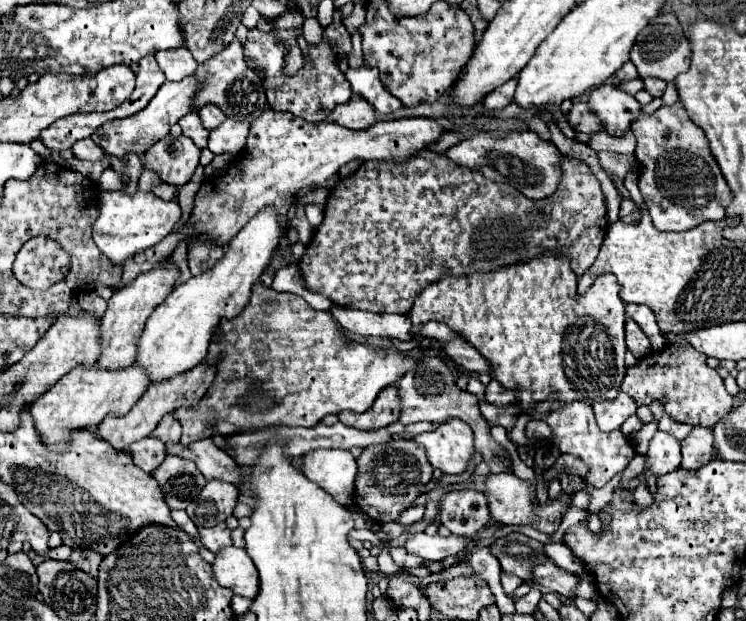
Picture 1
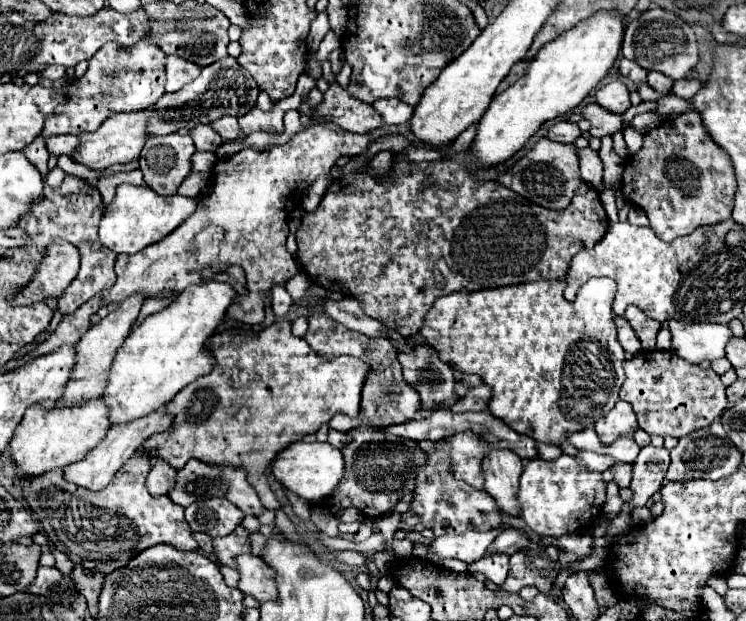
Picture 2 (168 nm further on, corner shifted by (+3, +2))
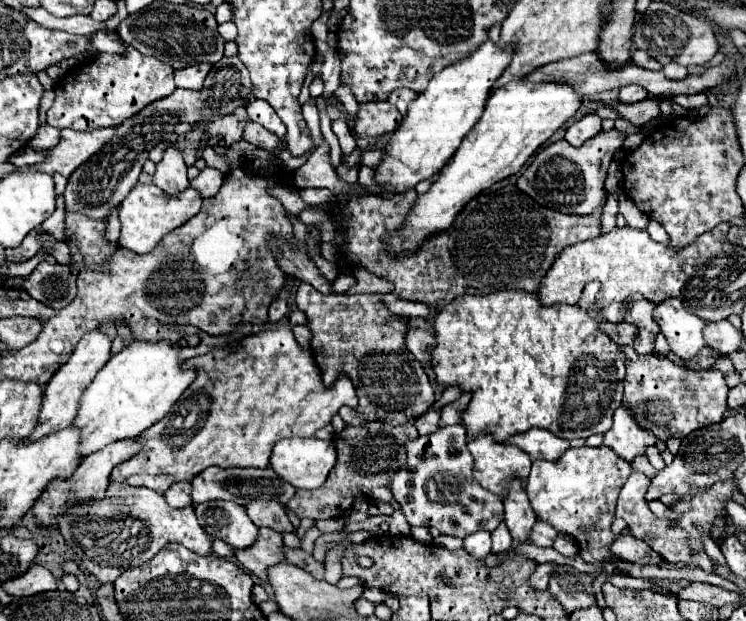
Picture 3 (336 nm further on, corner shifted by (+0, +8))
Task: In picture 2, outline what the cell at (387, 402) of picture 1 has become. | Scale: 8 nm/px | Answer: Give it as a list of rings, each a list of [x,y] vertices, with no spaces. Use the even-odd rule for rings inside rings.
[[[313,310],[307,316],[307,322],[309,322],[309,330],[305,334],[305,340],[315,350],[315,354],[319,354],[325,360],[333,360],[333,356],[343,356],[343,354],[357,356],[357,358],[365,360],[365,364],[369,364],[369,368],[371,368],[365,382],[363,382],[359,416],[357,418],[349,418],[345,414],[333,416],[333,420],[329,422],[329,426],[333,430],[349,432],[349,430],[359,428],[359,426],[387,428],[387,426],[403,424],[403,422],[417,418],[417,412],[421,410],[421,398],[417,398],[417,392],[413,390],[413,386],[409,386],[403,380],[401,364],[397,360],[397,350],[389,338],[367,338],[359,332],[347,330],[345,326],[341,326],[339,322],[335,322],[333,318],[329,318],[321,310]]]

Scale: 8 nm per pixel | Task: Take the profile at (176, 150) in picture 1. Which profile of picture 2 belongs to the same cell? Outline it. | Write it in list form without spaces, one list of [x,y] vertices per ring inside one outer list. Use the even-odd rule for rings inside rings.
[[[167,134],[149,138],[139,156],[145,184],[161,196],[173,196],[191,172],[193,152],[191,136]]]

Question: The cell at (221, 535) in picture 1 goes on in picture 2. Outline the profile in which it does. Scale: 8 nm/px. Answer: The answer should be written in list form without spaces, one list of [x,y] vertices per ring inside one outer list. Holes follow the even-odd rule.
[[[239,526],[229,536],[215,538],[213,544],[215,544],[215,556],[219,558],[219,562],[223,566],[231,566],[231,568],[237,568],[237,564],[235,564],[237,554],[249,554],[251,552],[249,530],[245,530],[243,526]]]

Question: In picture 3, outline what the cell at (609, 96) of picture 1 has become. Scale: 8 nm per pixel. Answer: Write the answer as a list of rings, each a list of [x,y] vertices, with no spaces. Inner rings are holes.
[[[624,86],[624,88],[620,88],[620,102],[624,102],[624,104],[640,102],[646,96],[648,96],[648,92],[644,92],[644,88],[640,88],[640,86]]]

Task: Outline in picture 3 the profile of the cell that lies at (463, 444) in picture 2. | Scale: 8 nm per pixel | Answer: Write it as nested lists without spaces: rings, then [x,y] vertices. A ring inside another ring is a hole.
[[[484,434],[470,440],[468,450],[474,458],[474,480],[482,488],[502,496],[508,478],[520,476],[526,482],[532,460],[520,448],[498,444],[490,434]]]

